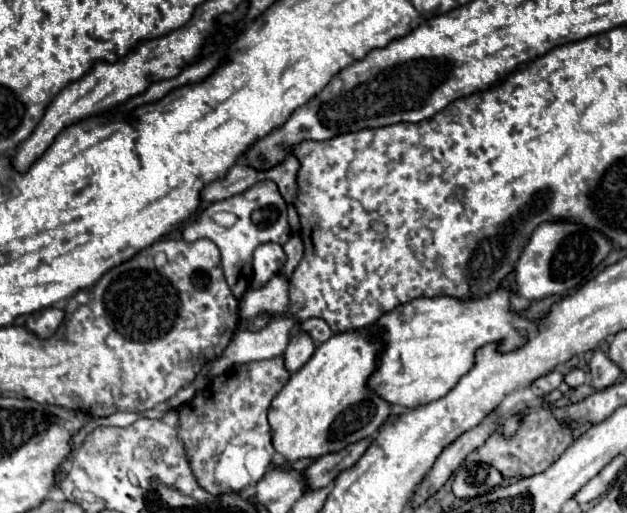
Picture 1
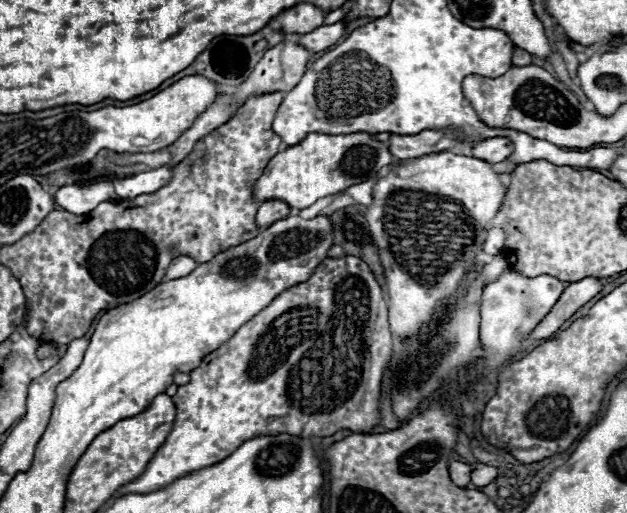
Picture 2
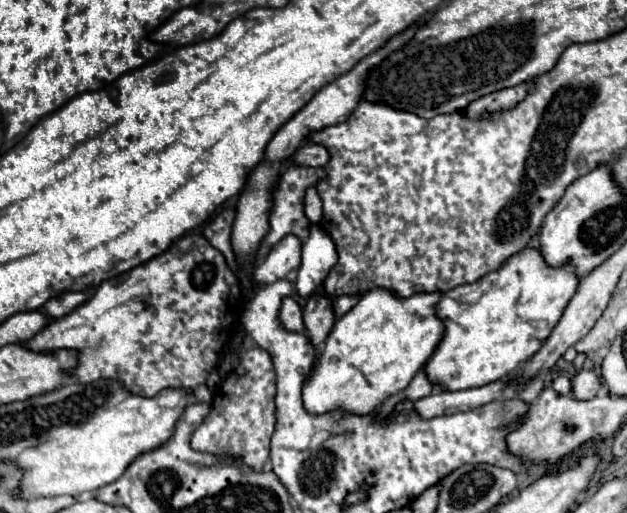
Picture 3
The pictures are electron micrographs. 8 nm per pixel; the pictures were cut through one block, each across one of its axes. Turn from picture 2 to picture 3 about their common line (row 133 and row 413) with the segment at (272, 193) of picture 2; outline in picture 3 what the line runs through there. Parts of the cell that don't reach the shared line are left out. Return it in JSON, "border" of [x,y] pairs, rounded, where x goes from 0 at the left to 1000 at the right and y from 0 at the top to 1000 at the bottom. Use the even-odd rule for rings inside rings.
{"border":[[[590,565],[577,577],[555,612],[536,624],[530,651],[507,694],[501,725],[485,749],[482,776],[488,799],[494,807],[514,807],[549,795],[565,807],[587,807],[619,772],[644,760],[676,706],[683,706],[683,690],[695,682],[695,667],[702,667],[702,651],[708,651],[708,635],[702,635],[702,620],[695,620],[695,604],[689,604],[689,596],[695,596],[695,581],[702,581],[702,573],[657,573],[657,581],[632,581],[632,573],[619,573],[619,565]]]}

